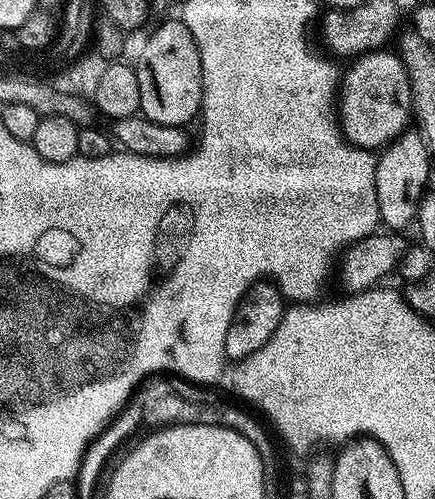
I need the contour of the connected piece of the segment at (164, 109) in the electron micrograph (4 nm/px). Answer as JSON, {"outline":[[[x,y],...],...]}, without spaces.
{"outline":[[[180,18],[165,20],[145,40],[141,57],[135,60],[139,78],[140,115],[163,126],[185,128],[198,119],[203,98],[203,66],[199,46],[191,38],[185,21]]]}

